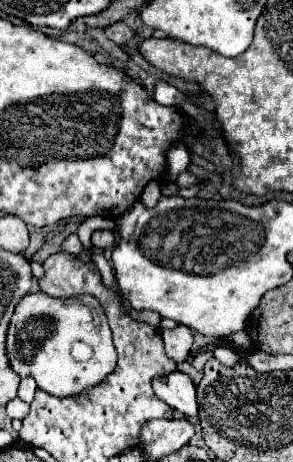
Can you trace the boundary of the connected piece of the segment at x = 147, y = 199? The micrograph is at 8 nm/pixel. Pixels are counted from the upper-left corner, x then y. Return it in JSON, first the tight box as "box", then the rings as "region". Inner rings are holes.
{"box":[140,182,162,208],"region":[[[150,182],[150,184],[144,188],[144,194],[140,196],[140,202],[142,202],[146,208],[154,208],[160,196],[162,196],[162,192],[160,192],[160,182]]]}

